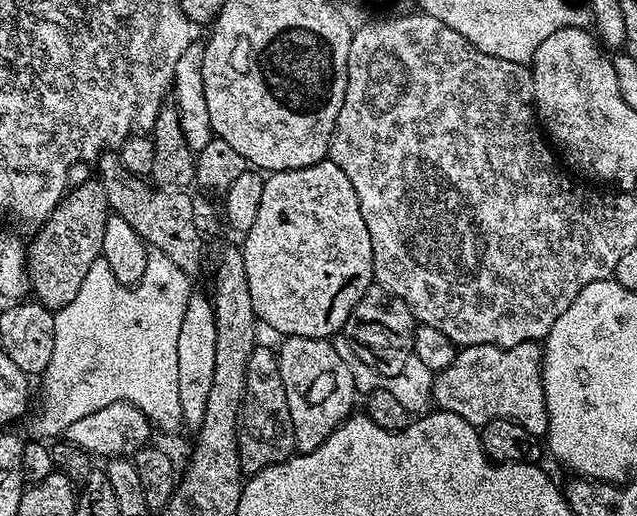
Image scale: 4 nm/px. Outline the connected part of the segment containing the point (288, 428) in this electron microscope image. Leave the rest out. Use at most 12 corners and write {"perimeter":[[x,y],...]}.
{"perimeter":[[277,352],[248,354],[236,429],[256,475],[296,451]]}

